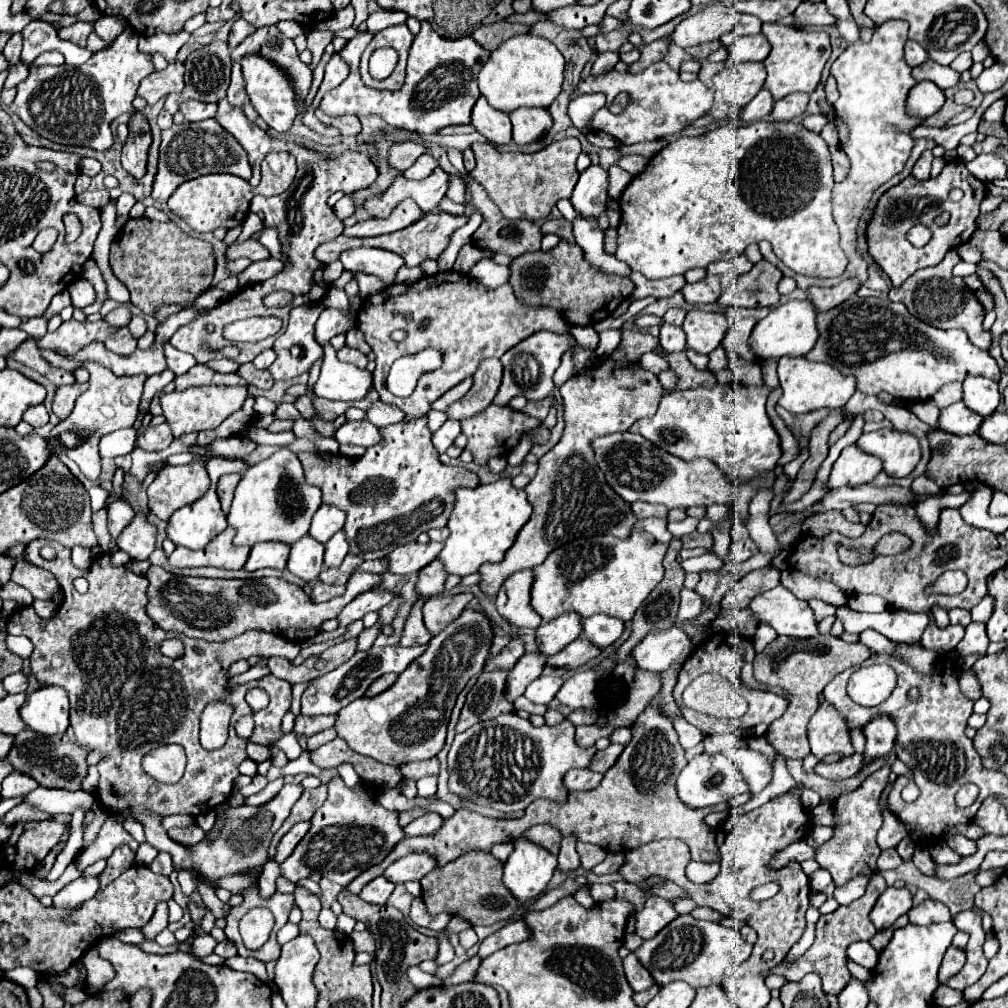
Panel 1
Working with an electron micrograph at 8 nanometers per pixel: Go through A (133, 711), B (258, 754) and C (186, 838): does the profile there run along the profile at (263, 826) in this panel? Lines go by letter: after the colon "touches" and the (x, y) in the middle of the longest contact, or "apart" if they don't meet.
A: touches (138, 805)
B: apart
C: touches (182, 844)

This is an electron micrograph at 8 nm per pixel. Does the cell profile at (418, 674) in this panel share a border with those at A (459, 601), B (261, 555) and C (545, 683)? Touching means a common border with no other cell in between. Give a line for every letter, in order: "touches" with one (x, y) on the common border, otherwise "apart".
A: touches (450, 623)
B: apart
C: apart

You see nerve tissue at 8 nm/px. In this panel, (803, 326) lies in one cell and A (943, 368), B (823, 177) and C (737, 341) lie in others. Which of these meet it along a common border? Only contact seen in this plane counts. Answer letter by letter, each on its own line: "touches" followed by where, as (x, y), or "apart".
A: touches (818, 335)
B: apart
C: touches (749, 344)

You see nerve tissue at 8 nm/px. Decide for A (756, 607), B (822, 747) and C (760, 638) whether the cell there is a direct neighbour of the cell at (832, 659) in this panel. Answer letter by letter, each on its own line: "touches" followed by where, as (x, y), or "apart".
A: touches (797, 637)
B: touches (807, 729)
C: touches (766, 645)

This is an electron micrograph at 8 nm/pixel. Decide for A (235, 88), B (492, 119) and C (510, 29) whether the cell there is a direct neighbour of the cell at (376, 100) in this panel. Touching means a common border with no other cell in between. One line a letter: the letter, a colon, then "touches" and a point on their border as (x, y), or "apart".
A: apart
B: touches (472, 109)
C: touches (480, 43)

